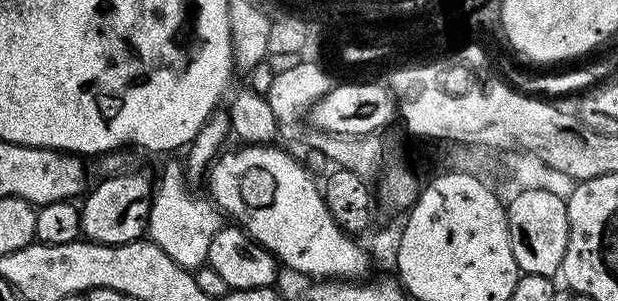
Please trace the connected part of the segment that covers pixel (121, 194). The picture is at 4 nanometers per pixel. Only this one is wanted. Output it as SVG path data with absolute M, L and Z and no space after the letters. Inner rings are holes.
M121 173L105 176L109 178L103 179L97 187L94 185L80 203L80 233L90 242L112 246L127 244L138 241L146 233L149 224L149 204L155 189L154 183L151 178L149 182L145 174Z

